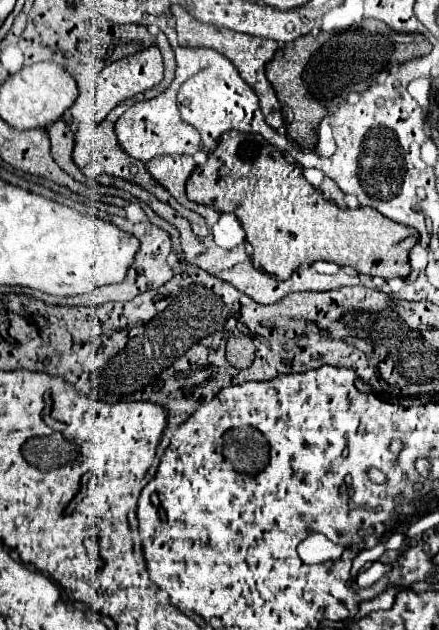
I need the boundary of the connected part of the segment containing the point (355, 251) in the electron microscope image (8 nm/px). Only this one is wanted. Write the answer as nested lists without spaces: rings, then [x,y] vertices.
[[[223,133],[217,149],[191,173],[187,197],[217,211],[233,213],[253,245],[253,265],[277,279],[287,279],[297,267],[315,261],[349,265],[371,277],[405,279],[411,271],[409,253],[419,241],[415,229],[395,223],[371,207],[343,209],[323,199],[297,163],[289,163],[281,151],[253,133]]]

